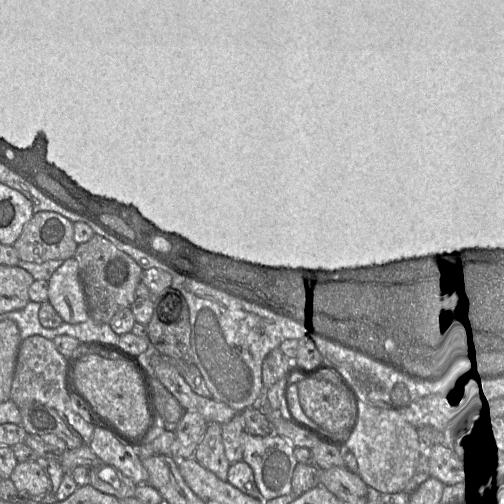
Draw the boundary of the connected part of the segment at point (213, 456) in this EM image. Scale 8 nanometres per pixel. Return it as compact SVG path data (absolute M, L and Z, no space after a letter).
M210 422L208 424L194 458L219 479L228 480L228 471L231 464L225 454L222 441L222 425L220 423Z

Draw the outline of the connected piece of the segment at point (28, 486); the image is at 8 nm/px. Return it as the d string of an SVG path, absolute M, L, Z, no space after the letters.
M40 460L18 462L10 475L15 487L30 496L48 493L48 478Z

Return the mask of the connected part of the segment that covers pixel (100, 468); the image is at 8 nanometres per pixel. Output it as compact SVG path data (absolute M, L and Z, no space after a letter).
M104 463L90 467L90 485L100 492L117 497L119 500L134 497L138 486L120 470Z

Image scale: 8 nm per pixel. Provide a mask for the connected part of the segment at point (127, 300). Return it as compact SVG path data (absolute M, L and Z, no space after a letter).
M94 234L89 241L77 246L74 258L79 265L79 277L91 319L99 324L109 324L117 312L130 308L136 299L135 290L141 282L142 269L129 255Z

